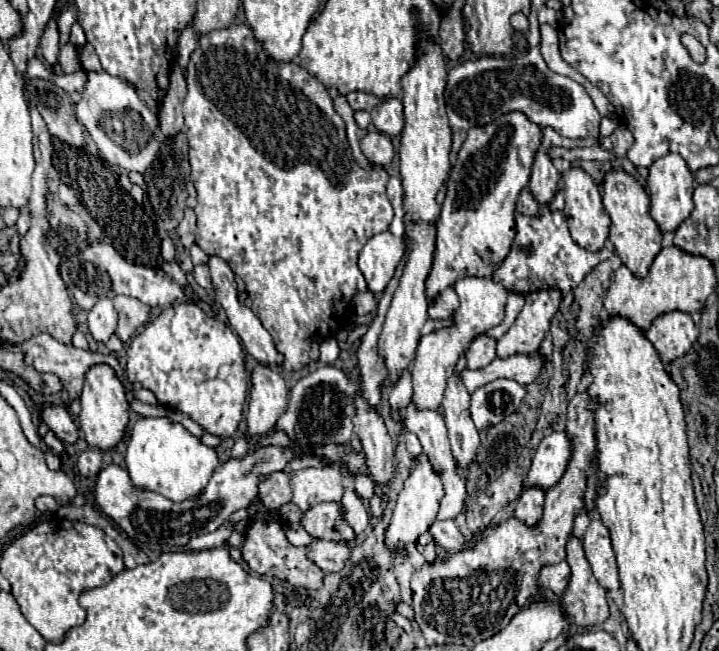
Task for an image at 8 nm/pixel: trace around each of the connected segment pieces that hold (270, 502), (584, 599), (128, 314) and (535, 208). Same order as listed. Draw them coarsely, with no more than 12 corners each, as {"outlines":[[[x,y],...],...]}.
{"outlines":[[[277,472],[259,500],[275,510],[291,502],[291,474]],[[571,536],[565,550],[571,582],[565,612],[577,626],[609,616],[605,588],[593,578],[583,542]],[[115,296],[115,336],[127,344],[149,322],[151,306]],[[529,188],[517,200],[517,212],[539,214],[539,202]]]}

